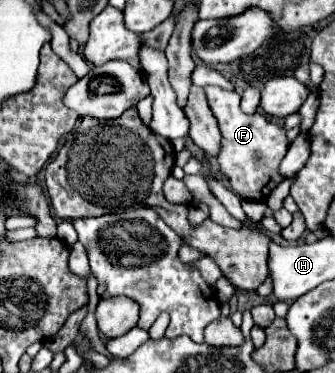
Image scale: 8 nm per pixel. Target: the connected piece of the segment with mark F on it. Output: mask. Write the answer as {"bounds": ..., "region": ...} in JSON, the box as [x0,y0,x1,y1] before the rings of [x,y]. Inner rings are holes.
{"bounds":[205,87,289,201],"region":[[[205,87],[205,93],[211,111],[219,121],[219,129],[223,137],[221,149],[217,153],[221,173],[227,175],[233,191],[241,199],[265,201],[271,195],[271,191],[283,181],[283,177],[279,175],[279,163],[289,149],[289,141],[285,135],[287,131],[277,123],[271,123],[263,113],[253,113],[253,115],[243,113],[239,107],[239,95],[235,91]],[[257,155],[261,155],[261,159],[257,159]]]}

